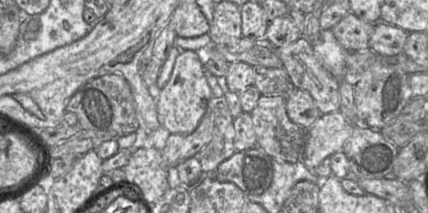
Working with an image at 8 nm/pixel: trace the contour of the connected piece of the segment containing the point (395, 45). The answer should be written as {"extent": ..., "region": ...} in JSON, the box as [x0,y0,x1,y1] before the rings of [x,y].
{"extent":[369,22,408,57],"region":[[[385,22],[374,25],[369,39],[369,49],[381,57],[394,57],[403,51],[408,33]]]}

